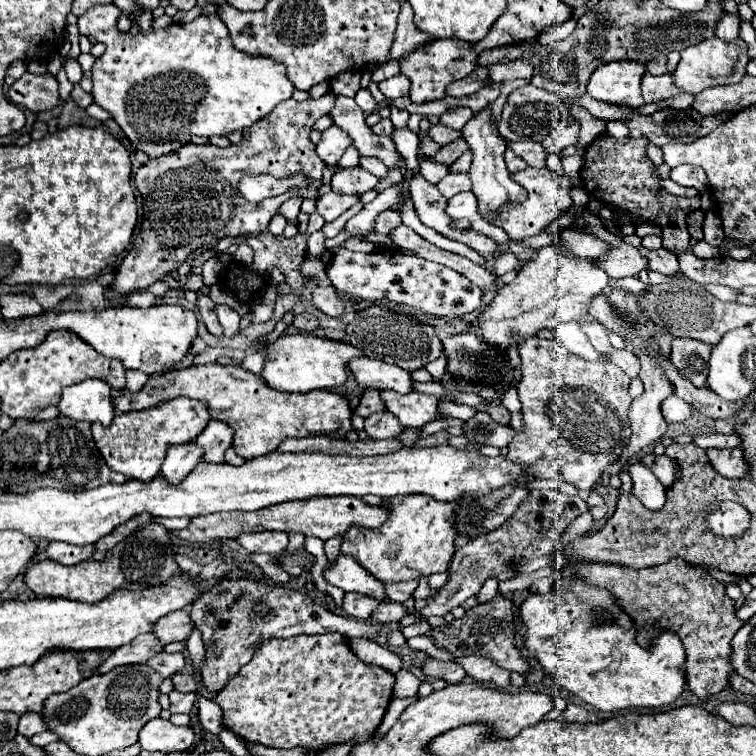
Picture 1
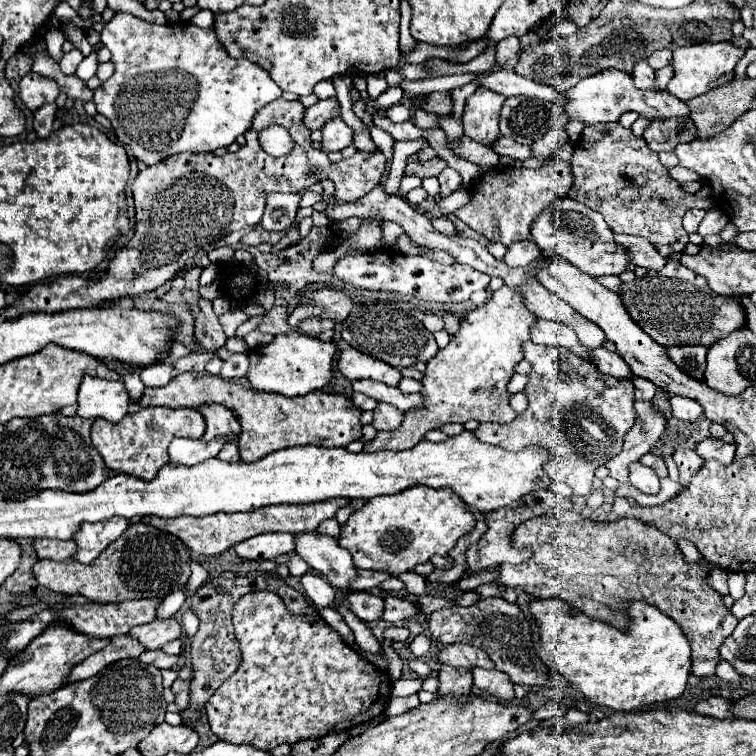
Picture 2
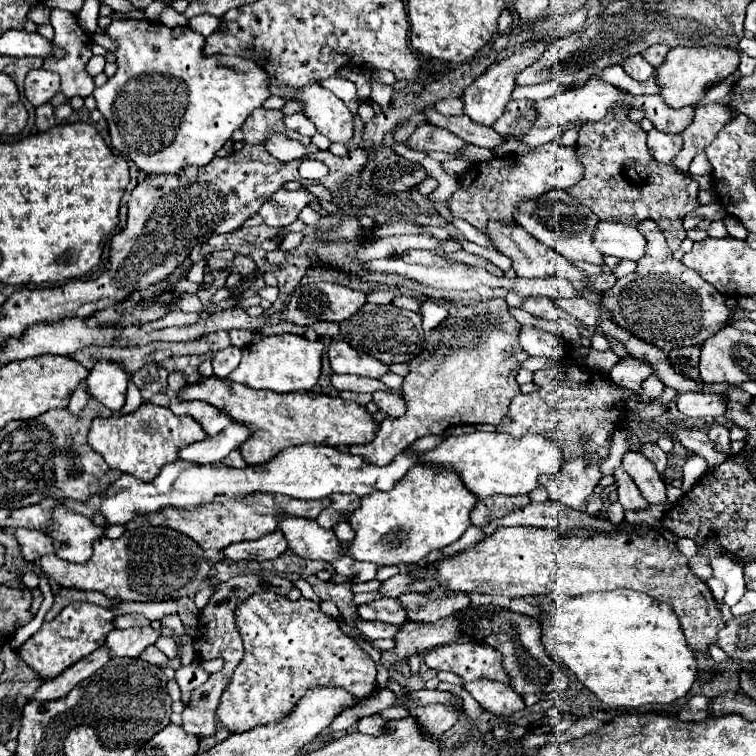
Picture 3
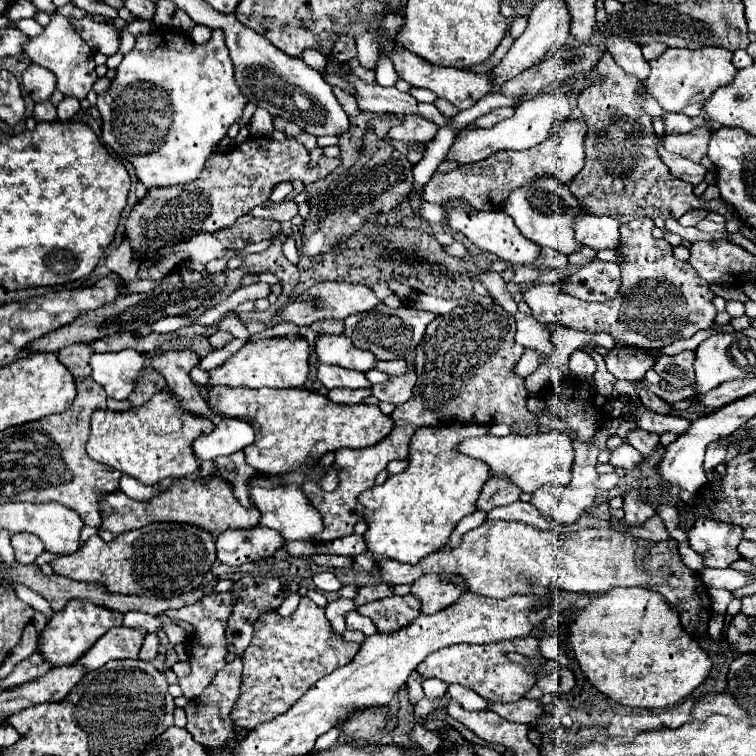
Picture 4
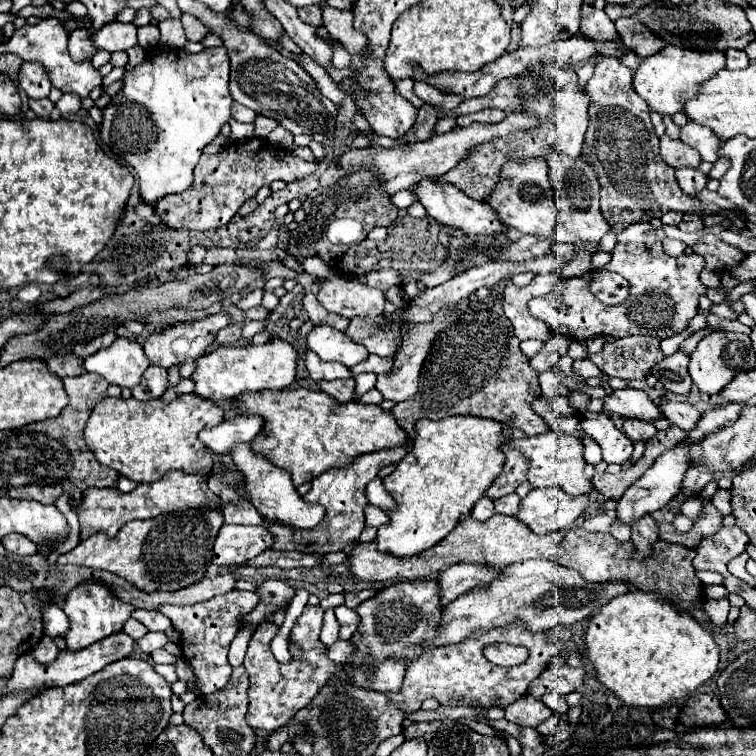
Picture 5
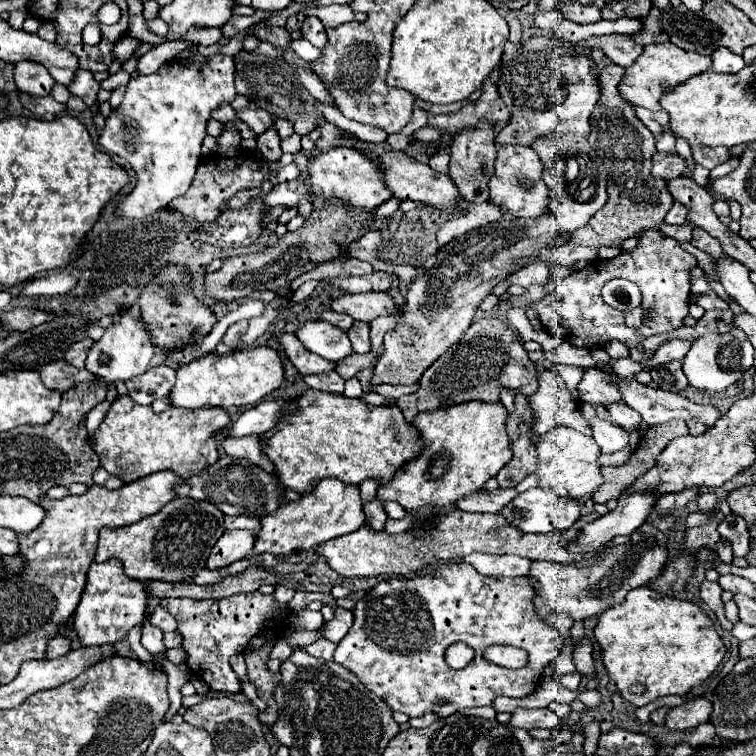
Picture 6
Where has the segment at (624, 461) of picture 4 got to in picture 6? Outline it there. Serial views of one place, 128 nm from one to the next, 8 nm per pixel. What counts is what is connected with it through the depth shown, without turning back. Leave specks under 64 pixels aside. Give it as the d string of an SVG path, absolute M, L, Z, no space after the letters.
M592 418L588 420L588 424L592 426L592 438L596 440L596 444L600 446L602 454L614 454L614 452L620 452L628 446L630 442L630 434L624 432L624 428L608 422L608 420L602 420L602 418Z

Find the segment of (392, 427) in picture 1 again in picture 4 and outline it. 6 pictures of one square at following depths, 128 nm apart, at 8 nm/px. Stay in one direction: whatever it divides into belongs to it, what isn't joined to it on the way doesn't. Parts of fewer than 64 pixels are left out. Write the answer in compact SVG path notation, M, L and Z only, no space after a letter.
M408 358L408 362L410 362L408 374L390 378L386 384L372 386L372 394L380 402L390 402L390 404L398 406L398 404L404 404L412 396L412 388L414 388L414 382L416 382L416 374L414 374L414 368L412 368L412 358Z

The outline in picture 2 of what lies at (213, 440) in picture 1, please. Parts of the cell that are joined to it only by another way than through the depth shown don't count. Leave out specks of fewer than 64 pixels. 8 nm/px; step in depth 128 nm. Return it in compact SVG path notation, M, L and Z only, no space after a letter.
M210 404L210 406L202 406L198 408L206 420L206 432L202 436L204 442L216 440L216 438L238 438L240 436L240 422L236 420L236 416L232 414L232 410L228 410L226 406L220 404Z

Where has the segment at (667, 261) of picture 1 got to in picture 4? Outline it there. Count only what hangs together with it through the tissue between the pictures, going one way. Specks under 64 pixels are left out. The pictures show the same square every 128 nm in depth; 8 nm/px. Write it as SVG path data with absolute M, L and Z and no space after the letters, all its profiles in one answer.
M584 214L576 222L576 238L594 250L620 248L620 222L614 218Z

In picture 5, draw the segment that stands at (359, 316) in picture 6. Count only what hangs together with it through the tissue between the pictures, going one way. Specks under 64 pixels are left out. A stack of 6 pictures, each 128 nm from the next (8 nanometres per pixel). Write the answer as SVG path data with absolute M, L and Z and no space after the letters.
M340 274L324 280L318 290L318 302L328 312L344 318L354 316L378 316L384 312L384 292L362 284L358 280L348 280Z

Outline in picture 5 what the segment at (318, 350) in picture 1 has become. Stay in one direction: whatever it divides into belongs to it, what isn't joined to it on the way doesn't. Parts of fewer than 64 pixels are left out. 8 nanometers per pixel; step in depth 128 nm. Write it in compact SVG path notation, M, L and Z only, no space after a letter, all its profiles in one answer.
M270 340L266 344L246 346L222 346L196 362L196 372L190 376L196 382L194 394L208 400L230 400L246 392L258 390L284 390L296 380L298 352L290 342Z

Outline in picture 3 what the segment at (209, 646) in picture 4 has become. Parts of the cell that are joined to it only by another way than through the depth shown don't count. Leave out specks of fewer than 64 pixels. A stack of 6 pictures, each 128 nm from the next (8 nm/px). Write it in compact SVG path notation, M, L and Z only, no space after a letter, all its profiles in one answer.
M194 660L190 666L180 666L176 670L176 682L178 682L180 692L182 692L182 702L188 704L190 692L194 688L198 688L200 684L204 684L206 680L208 680L208 674L200 668L200 660Z

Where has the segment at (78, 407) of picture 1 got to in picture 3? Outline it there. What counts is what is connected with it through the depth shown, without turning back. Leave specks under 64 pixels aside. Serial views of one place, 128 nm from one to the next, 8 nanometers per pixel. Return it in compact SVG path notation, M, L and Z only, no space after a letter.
M100 362L90 370L86 378L88 396L118 414L126 402L128 380L130 376L120 368L120 364Z

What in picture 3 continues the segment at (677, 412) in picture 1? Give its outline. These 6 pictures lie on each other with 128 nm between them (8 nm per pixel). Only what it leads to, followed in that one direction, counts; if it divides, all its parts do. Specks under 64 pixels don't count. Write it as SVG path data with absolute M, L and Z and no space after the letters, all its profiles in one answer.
M680 394L676 406L690 418L718 418L724 414L724 396L720 394Z

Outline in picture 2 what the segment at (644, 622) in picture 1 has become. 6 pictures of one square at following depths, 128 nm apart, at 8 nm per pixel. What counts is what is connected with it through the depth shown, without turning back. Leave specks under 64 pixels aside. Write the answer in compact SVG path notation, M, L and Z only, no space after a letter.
M574 510L546 514L526 520L512 534L514 548L532 548L532 558L522 564L498 568L504 586L522 586L536 598L560 598L572 608L606 620L618 630L628 630L628 606L634 600L648 602L668 614L692 646L692 674L696 678L716 676L720 644L734 632L738 618L728 612L722 596L710 588L708 572L690 566L676 542L640 520L620 518L616 522L592 522Z

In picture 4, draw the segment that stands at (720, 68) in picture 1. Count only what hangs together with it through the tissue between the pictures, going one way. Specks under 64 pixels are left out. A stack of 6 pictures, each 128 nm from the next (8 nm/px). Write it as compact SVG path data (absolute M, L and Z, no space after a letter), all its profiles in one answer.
M668 48L660 58L650 62L652 72L648 76L648 92L658 100L666 112L682 112L688 104L704 102L712 92L728 84L736 76L736 66L732 64L732 52L726 48Z

